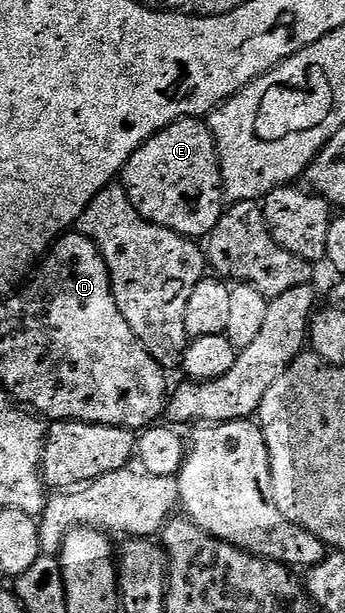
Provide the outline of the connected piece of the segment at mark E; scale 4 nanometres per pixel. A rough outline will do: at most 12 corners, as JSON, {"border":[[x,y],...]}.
{"border":[[178,120],[121,187],[150,224],[205,238],[225,211],[210,127]]}

